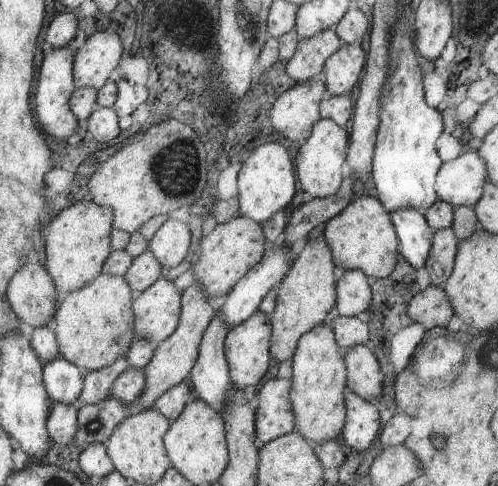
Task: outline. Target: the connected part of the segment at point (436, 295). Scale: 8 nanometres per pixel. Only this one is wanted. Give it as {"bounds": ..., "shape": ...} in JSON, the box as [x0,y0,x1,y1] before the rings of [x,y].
{"bounds":[407,286,455,332],"shape":[[[429,286],[409,300],[407,316],[413,324],[421,324],[427,332],[433,328],[445,328],[455,314],[445,290],[441,286]]]}

